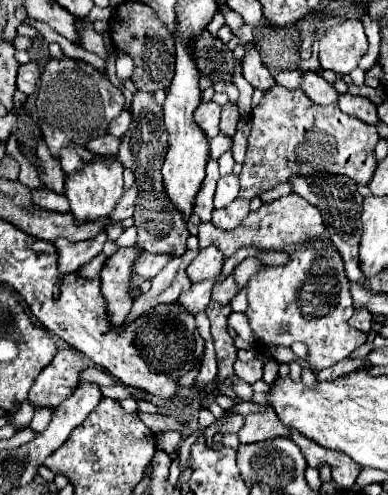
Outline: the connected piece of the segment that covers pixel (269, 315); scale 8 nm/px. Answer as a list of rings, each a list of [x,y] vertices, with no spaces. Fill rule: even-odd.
[[[306,246],[288,250],[288,254],[292,260],[286,266],[268,266],[248,280],[248,308],[244,314],[256,336],[258,350],[292,346],[300,340],[310,350],[308,362],[316,370],[324,370],[362,346],[366,334],[348,326],[352,296],[338,250],[332,246]]]

